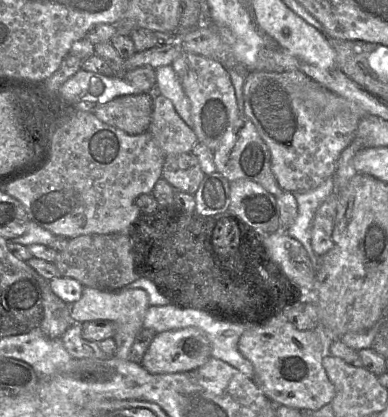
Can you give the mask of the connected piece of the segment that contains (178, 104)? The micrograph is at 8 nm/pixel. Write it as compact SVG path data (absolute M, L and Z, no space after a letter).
M162 66L156 69L157 85L154 94L162 94L171 100L180 117L192 128L189 99L172 66Z

